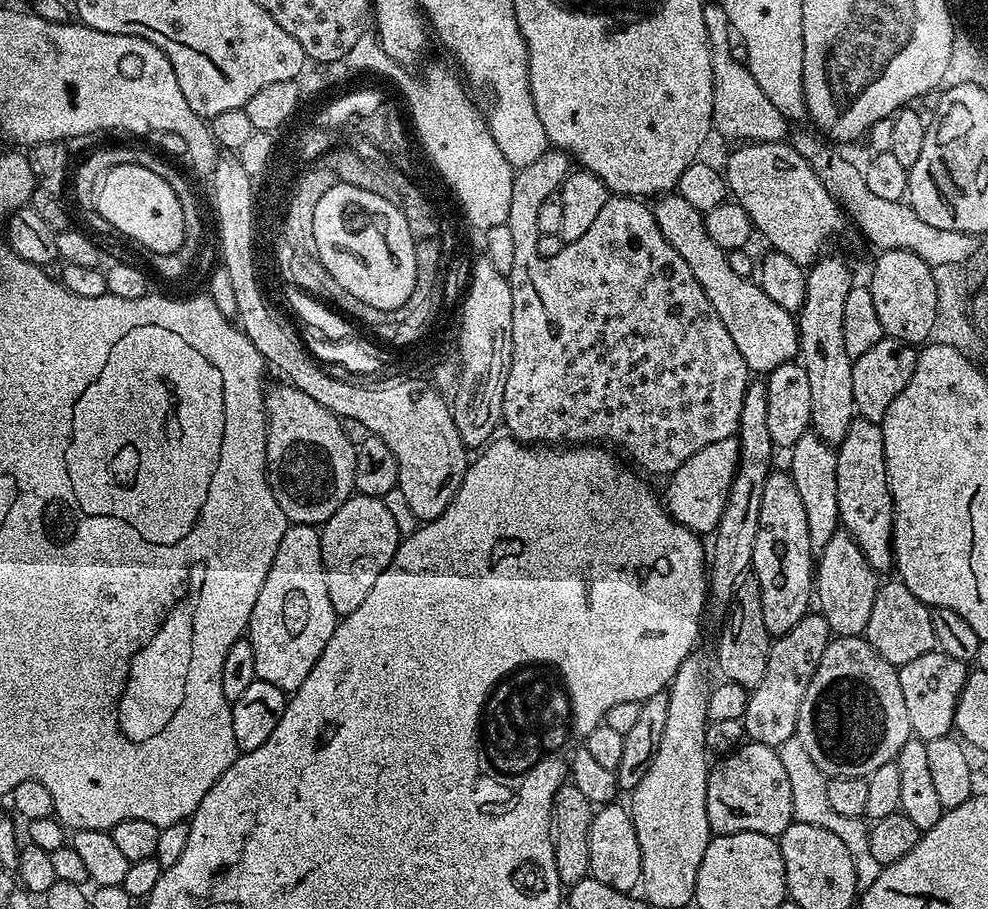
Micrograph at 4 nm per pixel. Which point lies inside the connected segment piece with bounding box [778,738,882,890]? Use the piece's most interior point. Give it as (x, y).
(810, 803)

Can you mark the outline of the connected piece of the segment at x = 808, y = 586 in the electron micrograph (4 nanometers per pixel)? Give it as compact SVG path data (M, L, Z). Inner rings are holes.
M772 470L765 480L765 490L762 492L761 509L758 515L758 538L754 538L751 571L755 575L762 594L762 618L766 621L766 630L769 636L775 638L786 634L790 630L794 630L794 626L798 626L801 618L809 615L810 608L808 608L808 603L811 605L814 600L814 551L810 544L810 526L806 526L806 509L802 506L802 497L798 494L798 490L794 490L794 482L787 471L781 470L781 472L777 472L777 470Z

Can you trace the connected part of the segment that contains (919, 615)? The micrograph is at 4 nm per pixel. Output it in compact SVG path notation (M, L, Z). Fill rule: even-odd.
M892 578L889 584L881 583L877 587L866 639L874 646L874 650L878 650L878 654L882 654L882 658L886 658L886 662L897 666L913 662L914 658L936 648L932 609L910 594L910 590L899 579Z

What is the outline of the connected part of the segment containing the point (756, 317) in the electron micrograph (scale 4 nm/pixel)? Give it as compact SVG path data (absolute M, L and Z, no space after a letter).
M665 194L655 201L654 211L658 229L662 230L667 242L682 254L682 262L690 266L694 278L698 278L698 286L706 290L706 298L710 298L710 306L718 310L718 318L722 318L722 326L734 338L734 346L738 346L738 354L746 358L749 373L767 374L778 366L795 361L800 350L800 330L795 315L782 306L777 306L760 288L755 279L747 280L740 272L732 269L729 253L723 252L714 242L710 242L710 234L706 234L704 213L694 210L686 198L679 194Z

